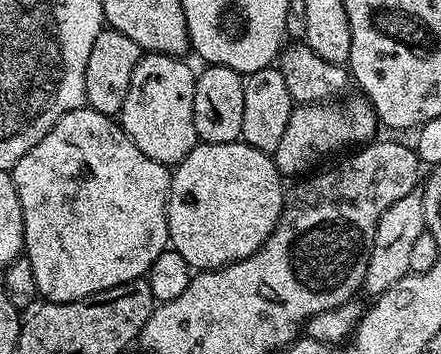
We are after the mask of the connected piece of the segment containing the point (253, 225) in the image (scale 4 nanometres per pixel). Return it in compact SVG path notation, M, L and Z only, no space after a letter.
M243 140L231 141L230 143L214 143L213 145L198 143L181 159L179 165L171 170L171 174L172 182L168 192L168 239L171 248L176 249L178 255L182 255L182 259L186 259L186 263L193 271L221 269L224 265L230 264L231 261L241 261L250 255L254 255L254 251L258 251L262 247L262 243L266 243L266 239L274 231L274 227L284 210L285 178L281 176L278 167L269 154L244 144Z

